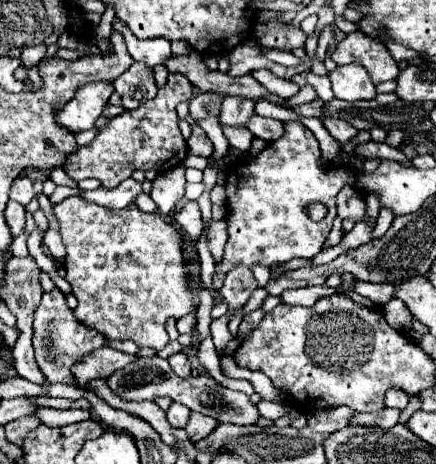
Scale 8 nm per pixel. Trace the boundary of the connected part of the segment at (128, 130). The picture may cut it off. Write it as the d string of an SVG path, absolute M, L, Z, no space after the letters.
M170 74L168 82L158 90L156 98L138 106L136 110L126 110L126 114L110 120L90 146L80 148L68 156L66 174L76 182L84 178L98 178L104 188L116 188L122 180L130 178L134 170L156 170L168 172L180 166L188 154L188 146L178 128L176 106L192 98L192 84L182 74Z

